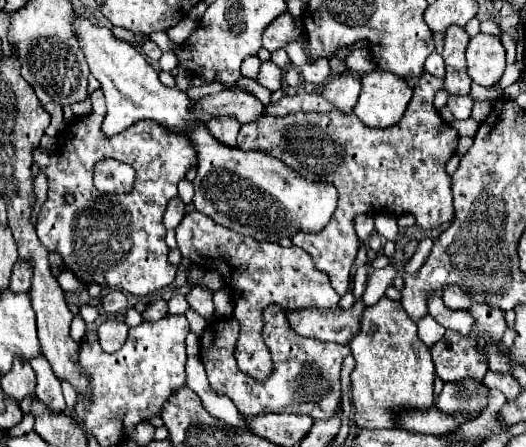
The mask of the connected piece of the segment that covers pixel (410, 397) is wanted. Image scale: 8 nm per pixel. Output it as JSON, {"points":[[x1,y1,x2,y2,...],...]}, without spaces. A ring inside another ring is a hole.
{"points":[[384,295,376,305,366,307,364,313,362,313,362,319,360,319,360,329,358,329,356,337,350,341,350,349,352,349,352,357,356,359,356,367,354,367,352,375,350,375,352,377,352,403,354,403,354,409,356,409,354,411,356,427,360,427,360,429,384,429,384,427,394,429,394,415,396,415,394,411,400,411,400,409,392,409,392,407,430,407,434,403,434,395,432,395,432,391,434,391,434,363,430,359,430,349,416,335,416,323,408,319,408,315,406,315,400,301,392,301,392,299,388,299]]}

